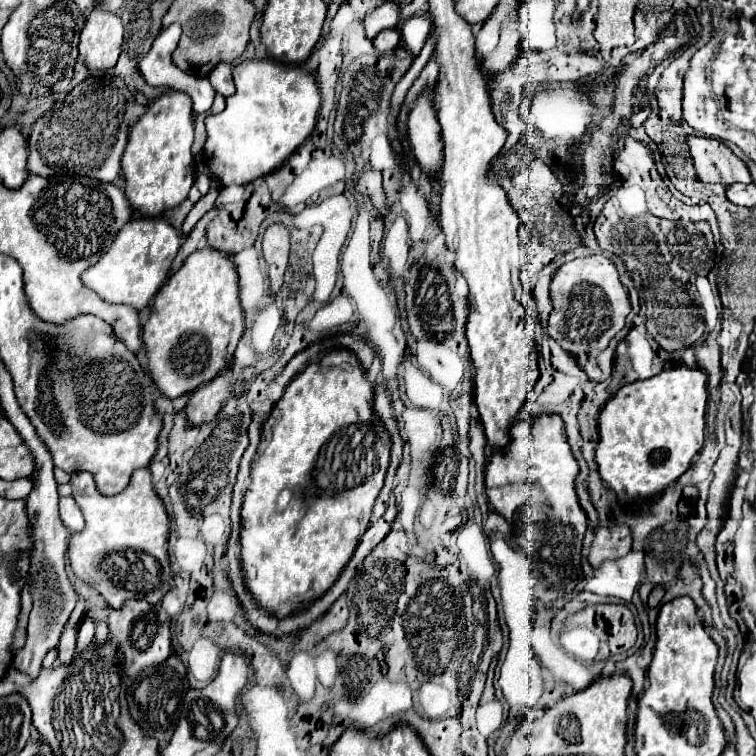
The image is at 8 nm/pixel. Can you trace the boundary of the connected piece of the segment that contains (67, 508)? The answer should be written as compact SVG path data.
M65 496L60 499L59 512L63 524L69 528L69 532L79 532L85 522L83 522L83 514L81 510L77 508L75 500L71 496Z

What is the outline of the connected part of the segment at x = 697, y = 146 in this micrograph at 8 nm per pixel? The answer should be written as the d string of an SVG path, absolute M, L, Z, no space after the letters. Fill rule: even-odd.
M687 136L695 170L701 182L731 184L731 182L751 182L747 166L721 142L705 136Z

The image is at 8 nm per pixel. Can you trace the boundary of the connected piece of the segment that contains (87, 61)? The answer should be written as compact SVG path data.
M93 10L81 30L79 60L89 70L109 70L117 64L123 42L123 22L117 14Z

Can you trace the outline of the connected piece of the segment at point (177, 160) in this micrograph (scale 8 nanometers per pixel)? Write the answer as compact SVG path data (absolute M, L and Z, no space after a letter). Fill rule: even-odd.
M167 92L147 106L147 112L131 128L121 168L125 176L125 196L133 210L143 216L159 216L165 210L179 206L193 182L195 164L191 154L193 144L193 108L191 98L181 92Z

